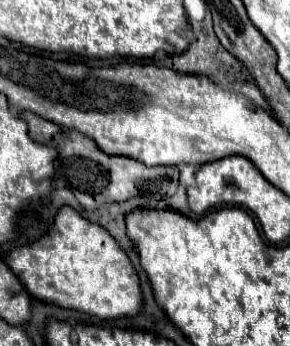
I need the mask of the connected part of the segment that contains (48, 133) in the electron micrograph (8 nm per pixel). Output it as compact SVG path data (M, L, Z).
M22 112L20 114L26 122L28 122L28 128L30 128L30 134L34 136L34 140L36 142L42 142L42 144L48 144L52 138L54 138L54 134L58 134L62 128L58 126L58 124L54 124L54 122L48 122L48 120L44 120L44 118L40 118L38 114L34 114L34 112Z

